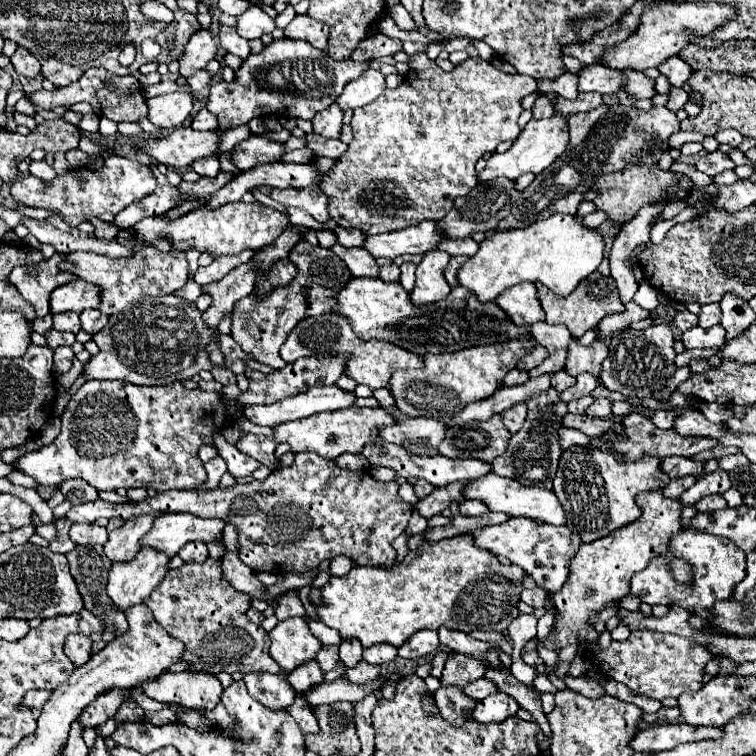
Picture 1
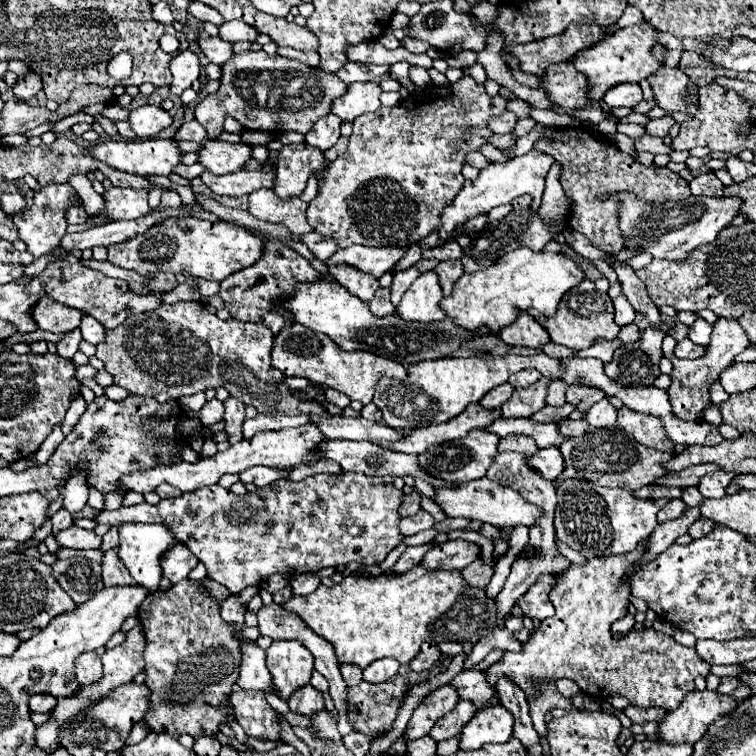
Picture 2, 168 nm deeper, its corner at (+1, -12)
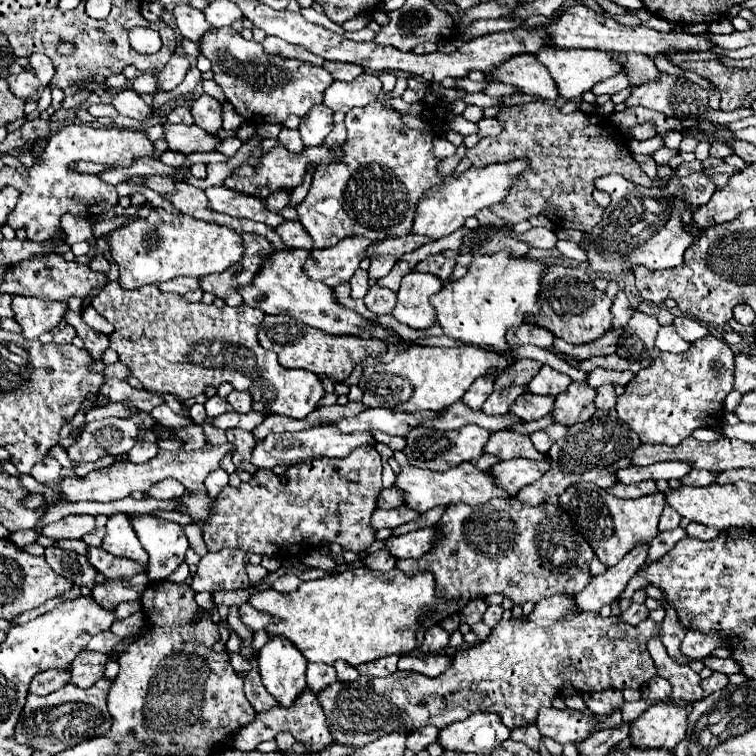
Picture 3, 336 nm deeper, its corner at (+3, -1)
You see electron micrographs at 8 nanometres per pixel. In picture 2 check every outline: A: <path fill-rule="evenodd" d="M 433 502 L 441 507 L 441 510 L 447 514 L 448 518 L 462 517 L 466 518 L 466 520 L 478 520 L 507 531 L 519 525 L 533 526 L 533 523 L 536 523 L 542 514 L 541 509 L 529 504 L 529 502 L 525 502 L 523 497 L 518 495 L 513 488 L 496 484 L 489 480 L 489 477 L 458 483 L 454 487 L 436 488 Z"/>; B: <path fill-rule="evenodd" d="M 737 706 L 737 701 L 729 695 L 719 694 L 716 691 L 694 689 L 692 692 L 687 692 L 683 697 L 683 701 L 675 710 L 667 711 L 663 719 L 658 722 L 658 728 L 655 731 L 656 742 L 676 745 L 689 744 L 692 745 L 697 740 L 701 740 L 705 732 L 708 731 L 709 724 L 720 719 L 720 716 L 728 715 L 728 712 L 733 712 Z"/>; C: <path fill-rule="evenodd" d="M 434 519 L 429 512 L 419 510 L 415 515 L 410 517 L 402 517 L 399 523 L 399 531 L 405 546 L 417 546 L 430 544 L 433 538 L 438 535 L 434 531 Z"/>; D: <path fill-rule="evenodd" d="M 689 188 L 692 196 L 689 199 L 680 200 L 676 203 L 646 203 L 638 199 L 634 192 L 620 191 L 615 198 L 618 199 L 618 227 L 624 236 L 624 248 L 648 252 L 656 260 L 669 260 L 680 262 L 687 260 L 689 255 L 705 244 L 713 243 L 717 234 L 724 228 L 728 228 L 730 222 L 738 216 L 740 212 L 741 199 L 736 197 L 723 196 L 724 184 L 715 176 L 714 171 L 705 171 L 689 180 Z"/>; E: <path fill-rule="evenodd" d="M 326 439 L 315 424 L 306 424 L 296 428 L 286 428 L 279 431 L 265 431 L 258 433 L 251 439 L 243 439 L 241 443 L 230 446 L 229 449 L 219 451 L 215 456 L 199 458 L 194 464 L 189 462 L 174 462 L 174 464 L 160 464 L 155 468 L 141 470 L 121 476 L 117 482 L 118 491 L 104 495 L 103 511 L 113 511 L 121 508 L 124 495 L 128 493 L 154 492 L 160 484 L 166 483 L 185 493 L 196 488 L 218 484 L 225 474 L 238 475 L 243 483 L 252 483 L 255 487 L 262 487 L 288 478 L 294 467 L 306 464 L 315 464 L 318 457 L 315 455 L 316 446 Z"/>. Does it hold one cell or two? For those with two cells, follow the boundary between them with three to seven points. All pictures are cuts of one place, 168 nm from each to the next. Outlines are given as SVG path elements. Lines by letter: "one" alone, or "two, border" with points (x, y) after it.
A: one
B: one
C: two, border (431, 527), (417, 532), (404, 537)
D: two, border (692, 196), (708, 195), (723, 196)
E: two, border (293, 467), (290, 466), (282, 469), (257, 464), (237, 474)

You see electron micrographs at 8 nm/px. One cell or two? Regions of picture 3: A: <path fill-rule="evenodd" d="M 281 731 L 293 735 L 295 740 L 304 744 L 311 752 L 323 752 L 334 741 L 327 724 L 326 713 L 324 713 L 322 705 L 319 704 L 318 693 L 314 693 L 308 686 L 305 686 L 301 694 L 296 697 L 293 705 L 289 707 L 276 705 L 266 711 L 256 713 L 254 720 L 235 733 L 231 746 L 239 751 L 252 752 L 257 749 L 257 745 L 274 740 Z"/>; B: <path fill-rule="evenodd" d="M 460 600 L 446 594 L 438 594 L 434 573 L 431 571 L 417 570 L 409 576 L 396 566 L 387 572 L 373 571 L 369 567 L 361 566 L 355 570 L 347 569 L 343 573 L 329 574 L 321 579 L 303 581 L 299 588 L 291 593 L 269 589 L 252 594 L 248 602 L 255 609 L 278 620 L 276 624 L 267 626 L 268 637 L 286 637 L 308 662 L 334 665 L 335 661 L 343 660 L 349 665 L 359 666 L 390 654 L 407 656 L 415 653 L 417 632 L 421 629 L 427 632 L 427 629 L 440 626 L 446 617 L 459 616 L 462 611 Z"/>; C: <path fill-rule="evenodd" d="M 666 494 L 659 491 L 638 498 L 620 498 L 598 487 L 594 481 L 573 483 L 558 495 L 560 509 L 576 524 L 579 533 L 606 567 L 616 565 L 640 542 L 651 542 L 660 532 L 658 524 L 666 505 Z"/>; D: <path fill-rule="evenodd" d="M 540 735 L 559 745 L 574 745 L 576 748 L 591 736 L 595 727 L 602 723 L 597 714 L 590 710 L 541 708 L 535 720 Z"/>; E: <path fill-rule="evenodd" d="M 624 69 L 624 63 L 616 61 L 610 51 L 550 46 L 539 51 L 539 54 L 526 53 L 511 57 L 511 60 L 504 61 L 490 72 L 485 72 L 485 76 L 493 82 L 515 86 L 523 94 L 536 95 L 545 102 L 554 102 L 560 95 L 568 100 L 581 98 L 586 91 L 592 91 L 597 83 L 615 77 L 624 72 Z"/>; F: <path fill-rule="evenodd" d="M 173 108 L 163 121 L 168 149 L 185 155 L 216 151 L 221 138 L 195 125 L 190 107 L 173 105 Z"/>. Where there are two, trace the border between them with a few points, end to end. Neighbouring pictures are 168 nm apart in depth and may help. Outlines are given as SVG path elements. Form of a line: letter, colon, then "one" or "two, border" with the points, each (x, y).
A: one
B: one
C: one
D: one
E: two, border (536, 54), (536, 58), (550, 73), (560, 94)
F: two, border (164, 121), (179, 123), (193, 124)

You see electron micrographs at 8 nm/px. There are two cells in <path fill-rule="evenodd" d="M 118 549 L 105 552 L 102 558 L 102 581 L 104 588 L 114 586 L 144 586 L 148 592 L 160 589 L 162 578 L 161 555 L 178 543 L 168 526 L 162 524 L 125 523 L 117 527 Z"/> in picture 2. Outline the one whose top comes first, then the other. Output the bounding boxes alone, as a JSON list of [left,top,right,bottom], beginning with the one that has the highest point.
[[117,523,178,592],[102,549,136,588]]

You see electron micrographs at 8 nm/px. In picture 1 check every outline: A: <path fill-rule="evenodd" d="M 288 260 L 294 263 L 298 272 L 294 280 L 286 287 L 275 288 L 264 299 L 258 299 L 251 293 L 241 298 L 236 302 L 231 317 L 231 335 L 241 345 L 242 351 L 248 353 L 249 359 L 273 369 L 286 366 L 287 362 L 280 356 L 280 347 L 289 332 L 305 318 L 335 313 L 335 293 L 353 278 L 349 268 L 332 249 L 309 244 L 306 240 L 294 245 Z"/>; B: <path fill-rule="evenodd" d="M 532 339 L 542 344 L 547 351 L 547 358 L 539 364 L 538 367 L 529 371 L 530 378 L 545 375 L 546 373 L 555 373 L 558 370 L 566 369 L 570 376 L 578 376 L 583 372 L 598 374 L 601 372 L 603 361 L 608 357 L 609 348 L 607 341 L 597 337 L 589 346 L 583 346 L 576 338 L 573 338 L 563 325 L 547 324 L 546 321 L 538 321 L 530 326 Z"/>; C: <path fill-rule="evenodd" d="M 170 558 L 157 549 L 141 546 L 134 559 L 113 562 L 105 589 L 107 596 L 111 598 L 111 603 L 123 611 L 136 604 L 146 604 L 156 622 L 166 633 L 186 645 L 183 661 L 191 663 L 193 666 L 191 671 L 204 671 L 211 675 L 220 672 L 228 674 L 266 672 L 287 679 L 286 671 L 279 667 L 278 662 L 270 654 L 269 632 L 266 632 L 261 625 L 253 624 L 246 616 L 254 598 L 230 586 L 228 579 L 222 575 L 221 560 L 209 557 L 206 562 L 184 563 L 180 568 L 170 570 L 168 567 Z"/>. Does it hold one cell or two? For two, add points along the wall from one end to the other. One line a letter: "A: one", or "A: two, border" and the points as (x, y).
A: one
B: two, border (572, 337), (567, 344), (565, 368)
C: two, border (169, 569), (143, 600), (143, 603)

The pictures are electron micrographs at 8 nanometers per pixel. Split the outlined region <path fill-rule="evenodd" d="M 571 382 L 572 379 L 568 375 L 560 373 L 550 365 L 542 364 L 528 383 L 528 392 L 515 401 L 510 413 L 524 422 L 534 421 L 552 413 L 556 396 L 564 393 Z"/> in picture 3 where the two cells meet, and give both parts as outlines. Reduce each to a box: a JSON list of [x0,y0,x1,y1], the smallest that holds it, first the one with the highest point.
[[528,364,572,395],[510,392,555,422]]

